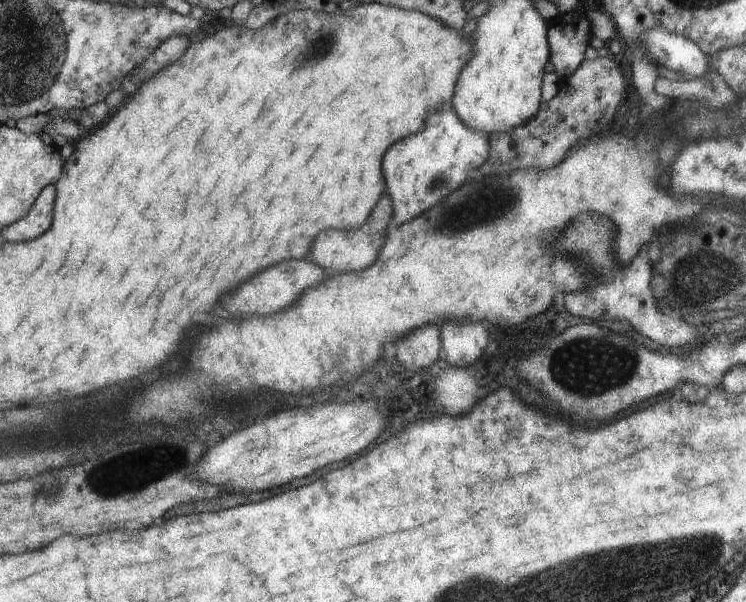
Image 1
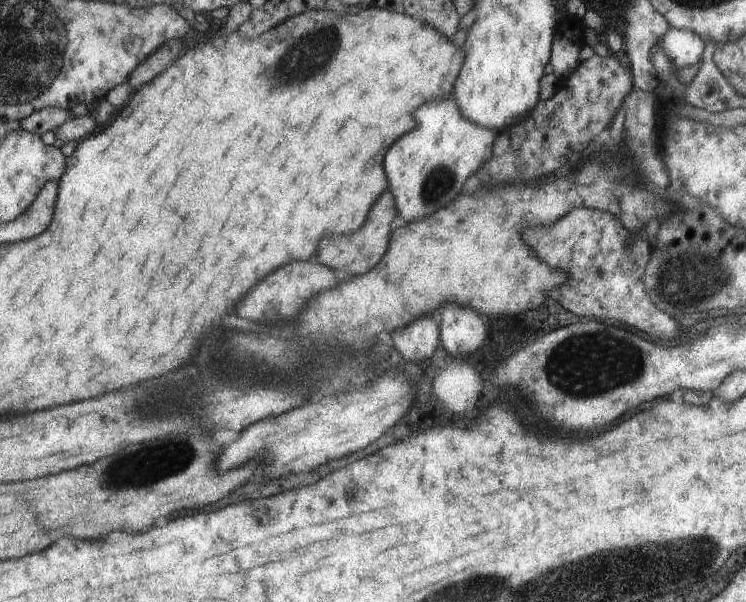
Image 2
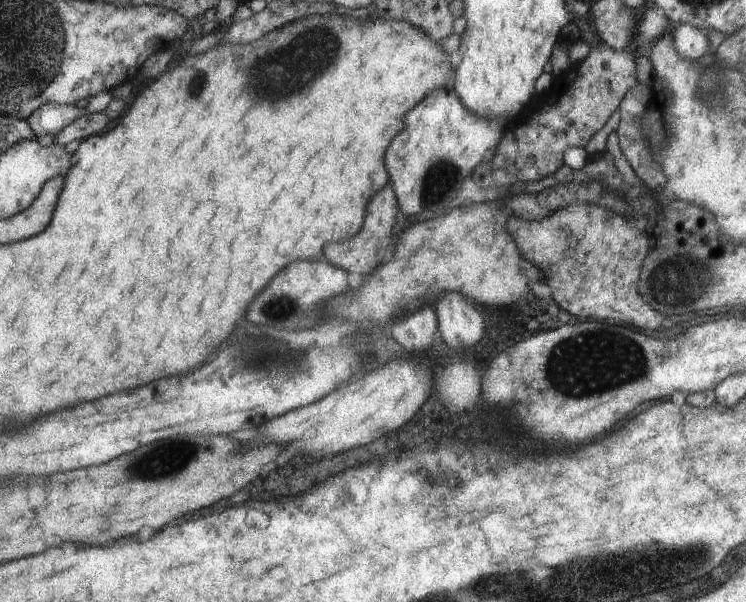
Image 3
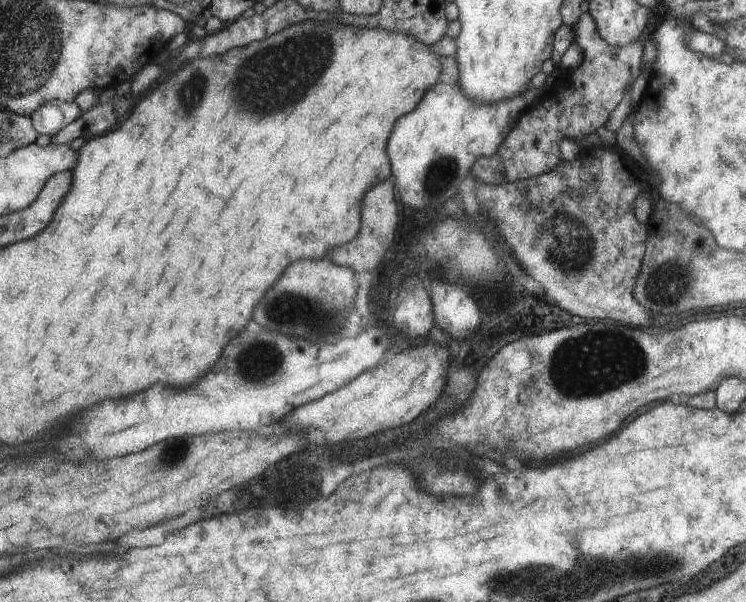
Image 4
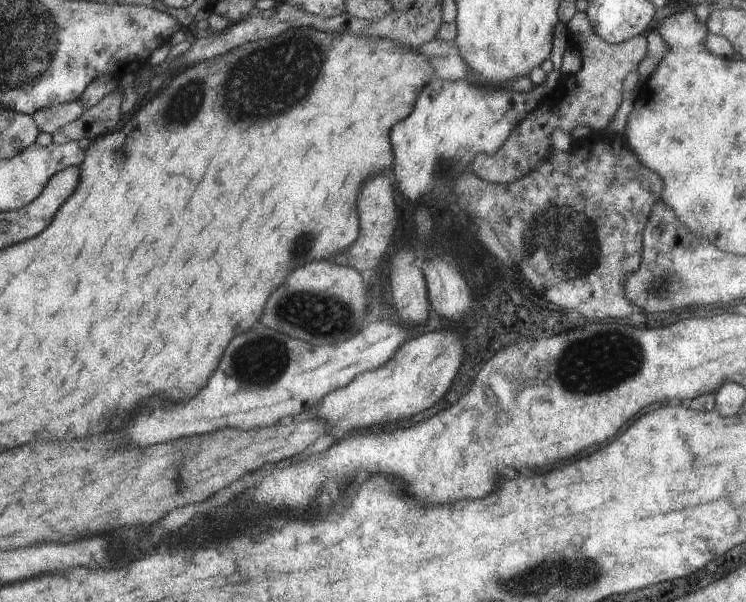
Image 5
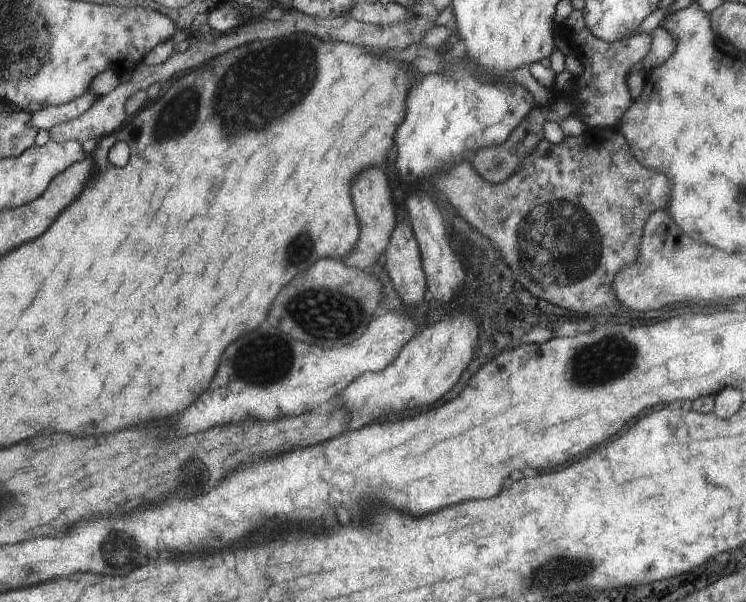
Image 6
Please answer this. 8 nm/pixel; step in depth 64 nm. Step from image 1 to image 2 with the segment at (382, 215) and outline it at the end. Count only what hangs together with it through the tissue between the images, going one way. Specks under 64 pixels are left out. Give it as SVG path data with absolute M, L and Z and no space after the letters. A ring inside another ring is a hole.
M387 189L383 194L379 194L379 198L375 198L375 206L371 206L371 214L367 214L367 222L363 222L359 229L355 230L353 234L327 238L327 242L323 242L323 246L319 246L317 262L327 264L331 268L341 268L341 270L345 270L348 276L363 274L363 272L371 270L371 266L387 250L390 238L389 222L393 218L395 218L395 199L391 191Z

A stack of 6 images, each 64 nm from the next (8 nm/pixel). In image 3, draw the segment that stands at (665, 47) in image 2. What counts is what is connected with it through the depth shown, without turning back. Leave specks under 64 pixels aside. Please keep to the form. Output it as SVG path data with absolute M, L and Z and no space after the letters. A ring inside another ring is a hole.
M689 24L675 26L671 34L673 34L673 48L683 58L697 61L709 50L706 33Z

